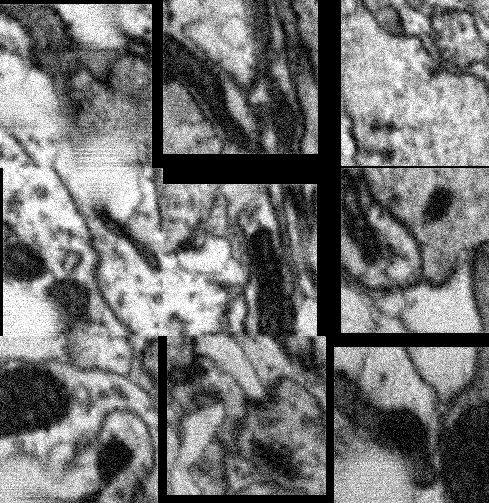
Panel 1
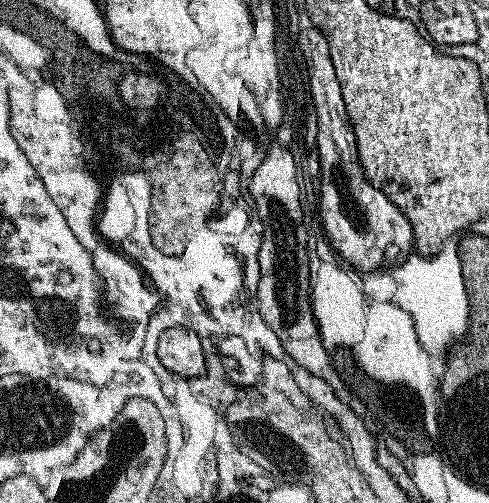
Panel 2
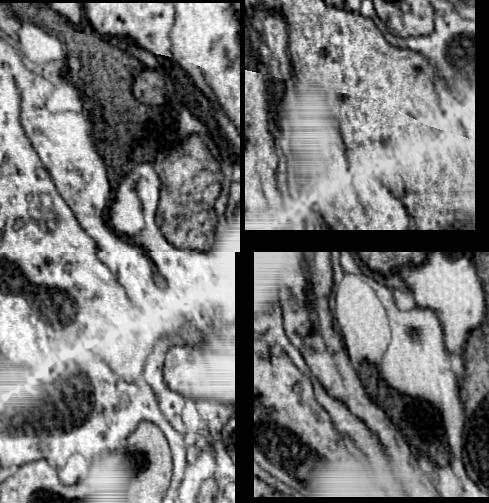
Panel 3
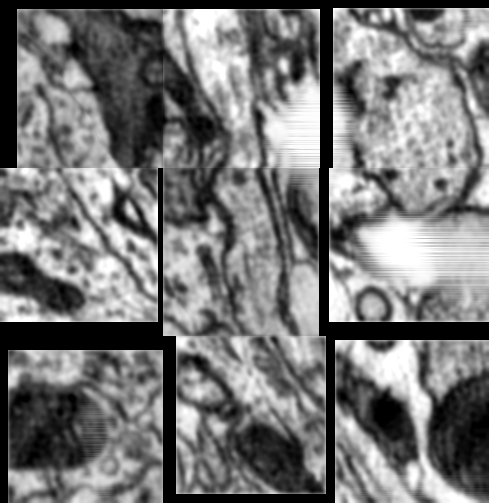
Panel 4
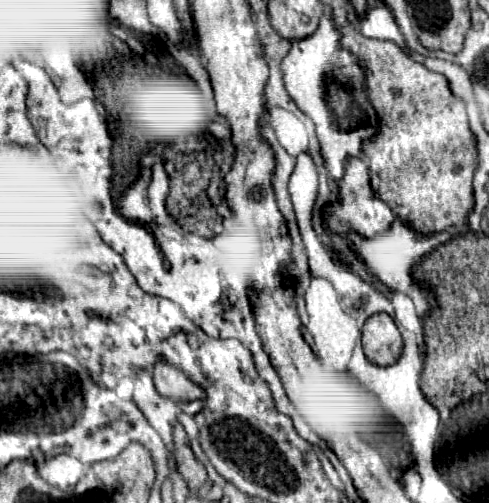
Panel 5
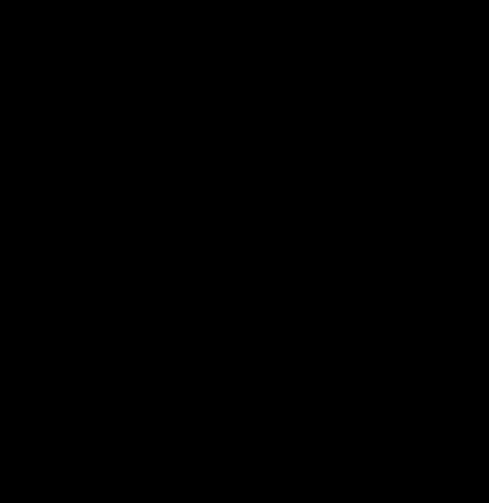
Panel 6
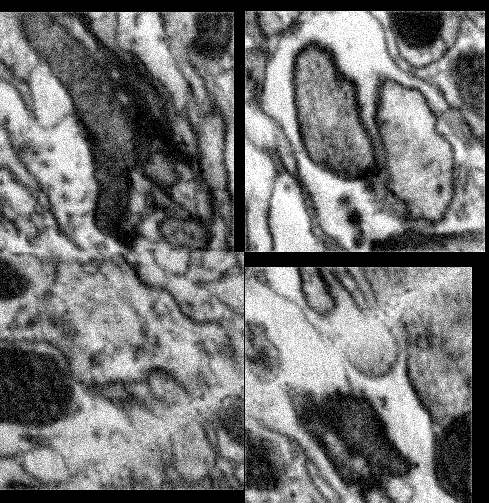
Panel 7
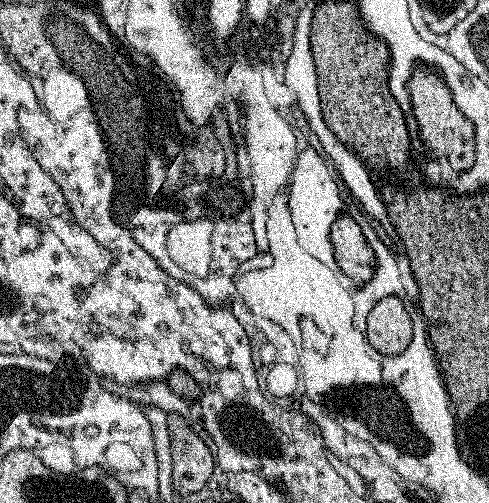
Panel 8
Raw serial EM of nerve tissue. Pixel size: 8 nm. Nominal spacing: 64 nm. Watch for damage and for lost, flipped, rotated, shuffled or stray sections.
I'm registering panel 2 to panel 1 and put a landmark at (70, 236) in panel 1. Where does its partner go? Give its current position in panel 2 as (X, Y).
(60, 254)

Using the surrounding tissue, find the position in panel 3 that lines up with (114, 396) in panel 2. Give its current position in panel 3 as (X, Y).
(118, 414)

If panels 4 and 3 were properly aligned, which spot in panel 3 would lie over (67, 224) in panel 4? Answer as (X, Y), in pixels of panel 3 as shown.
(60, 232)

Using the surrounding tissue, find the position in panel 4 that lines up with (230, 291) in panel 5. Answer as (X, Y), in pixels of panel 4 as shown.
(211, 274)

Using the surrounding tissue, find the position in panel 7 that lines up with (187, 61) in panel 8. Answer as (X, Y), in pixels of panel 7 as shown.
(174, 68)

